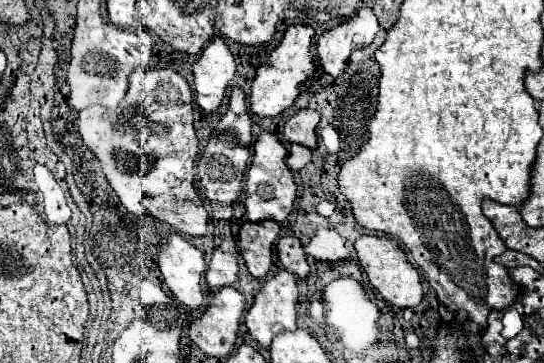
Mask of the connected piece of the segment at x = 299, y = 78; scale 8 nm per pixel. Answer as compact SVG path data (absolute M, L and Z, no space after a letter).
M300 24L288 26L280 46L276 46L274 52L270 54L268 62L258 68L256 78L252 82L250 108L254 114L266 116L266 118L276 118L294 104L294 100L300 94L298 84L314 76L314 62L312 62L312 54L310 54L312 38L314 38L314 30L310 26L300 26Z

